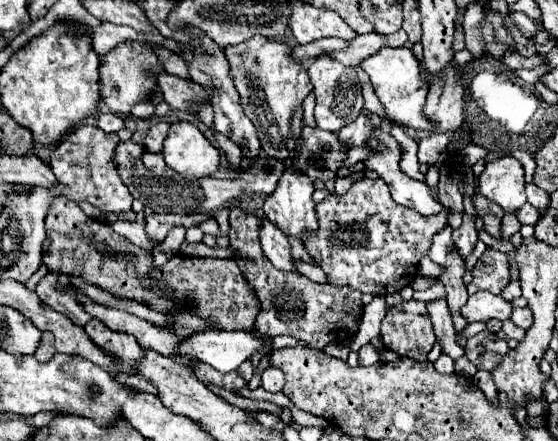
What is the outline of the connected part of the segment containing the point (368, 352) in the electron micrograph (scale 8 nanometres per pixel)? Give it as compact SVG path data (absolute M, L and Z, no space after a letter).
M366 344L358 352L358 356L360 356L360 366L372 366L372 364L376 364L380 360L380 356L378 356L378 352L376 352L376 348L372 344Z

